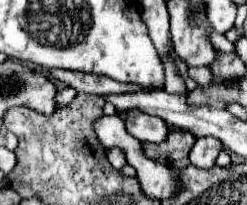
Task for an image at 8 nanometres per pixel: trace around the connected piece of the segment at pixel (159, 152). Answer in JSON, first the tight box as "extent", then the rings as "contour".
{"extent":[146,128,196,171],"contour":[[[172,128],[168,132],[165,142],[160,144],[146,143],[147,157],[162,164],[169,164],[177,171],[190,164],[189,153],[194,142],[196,142],[196,138],[188,130]]]}

